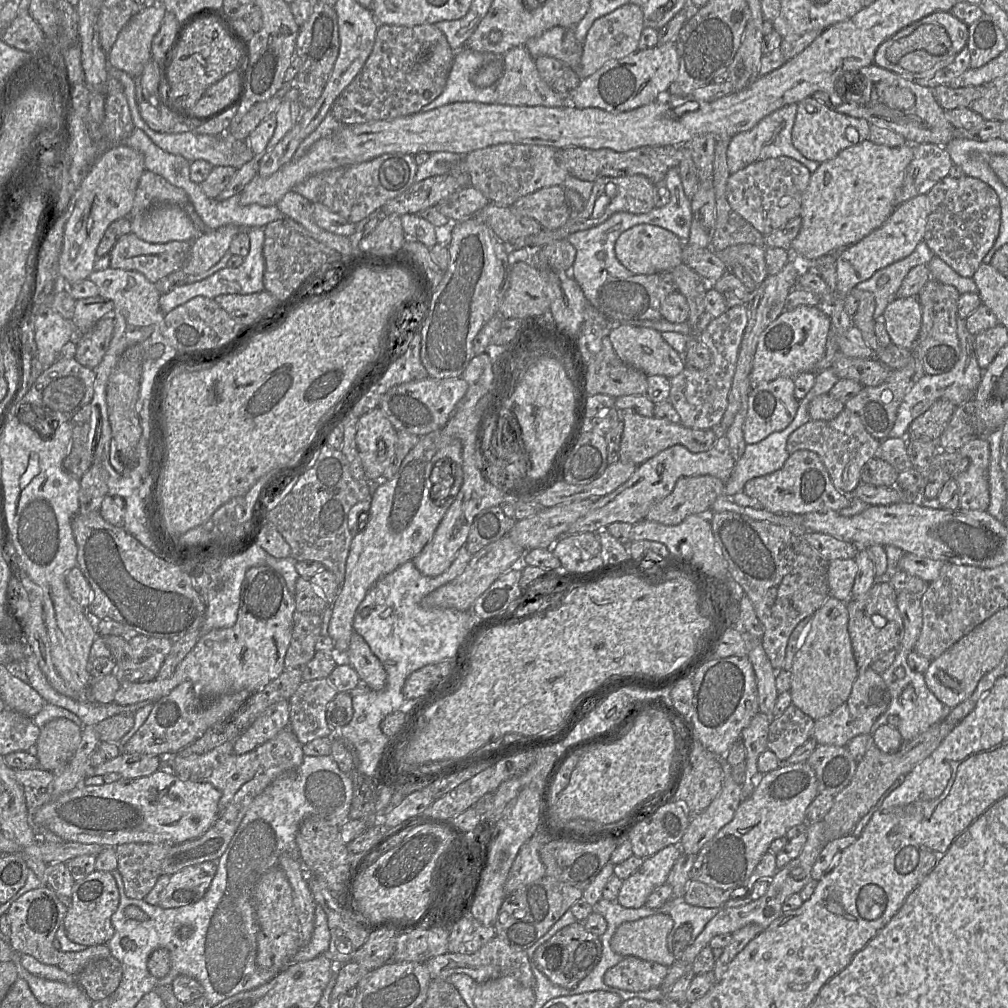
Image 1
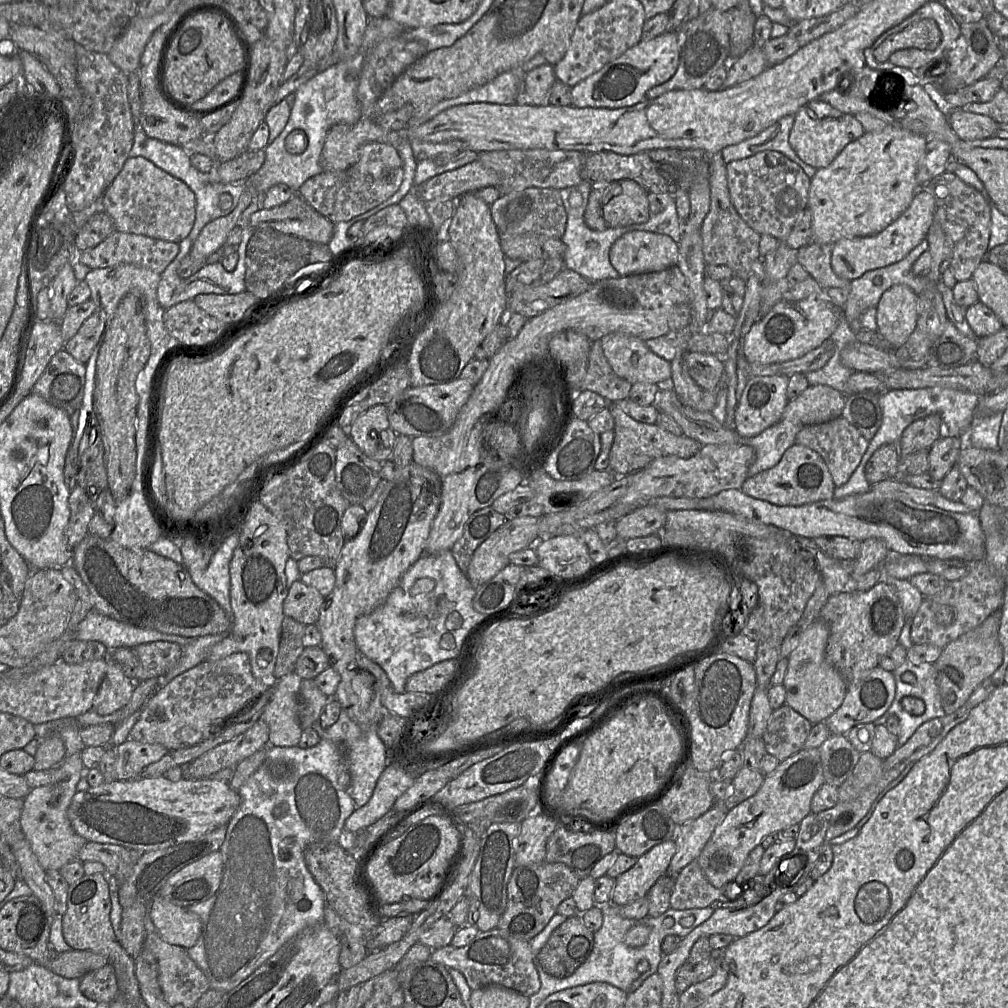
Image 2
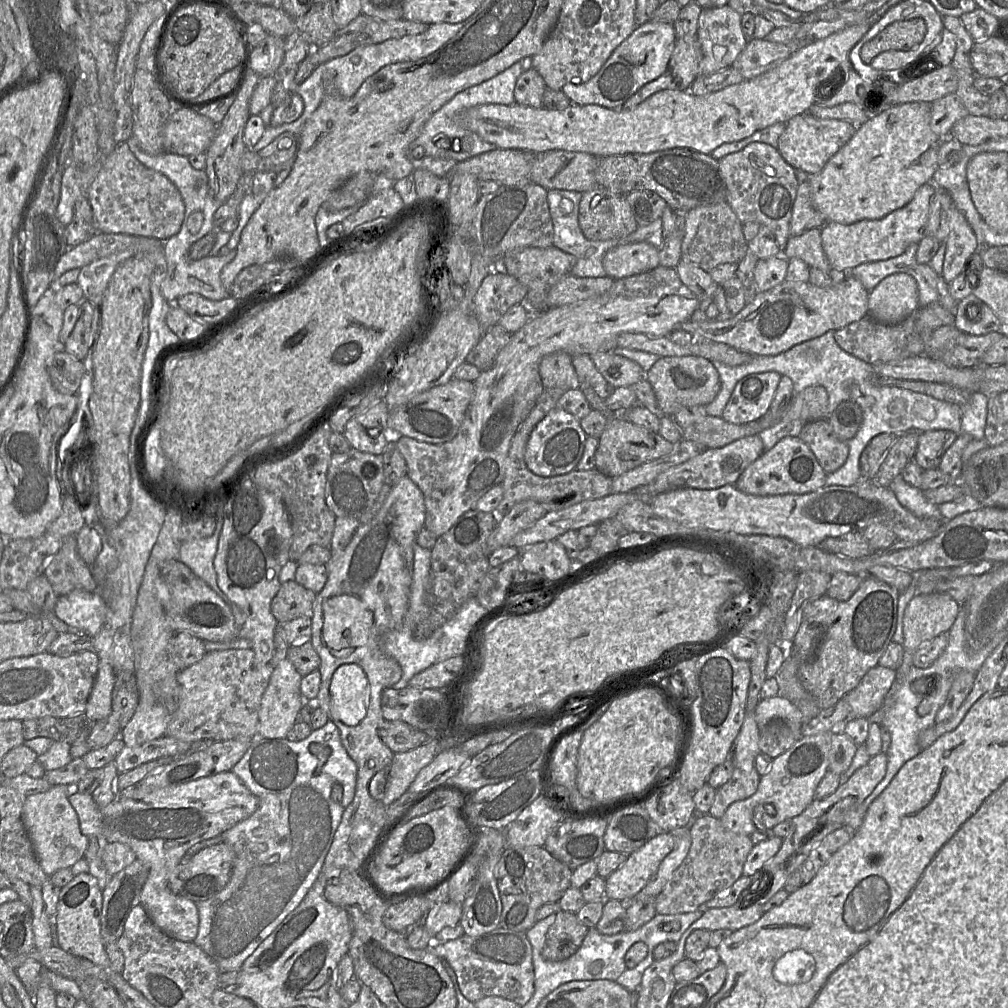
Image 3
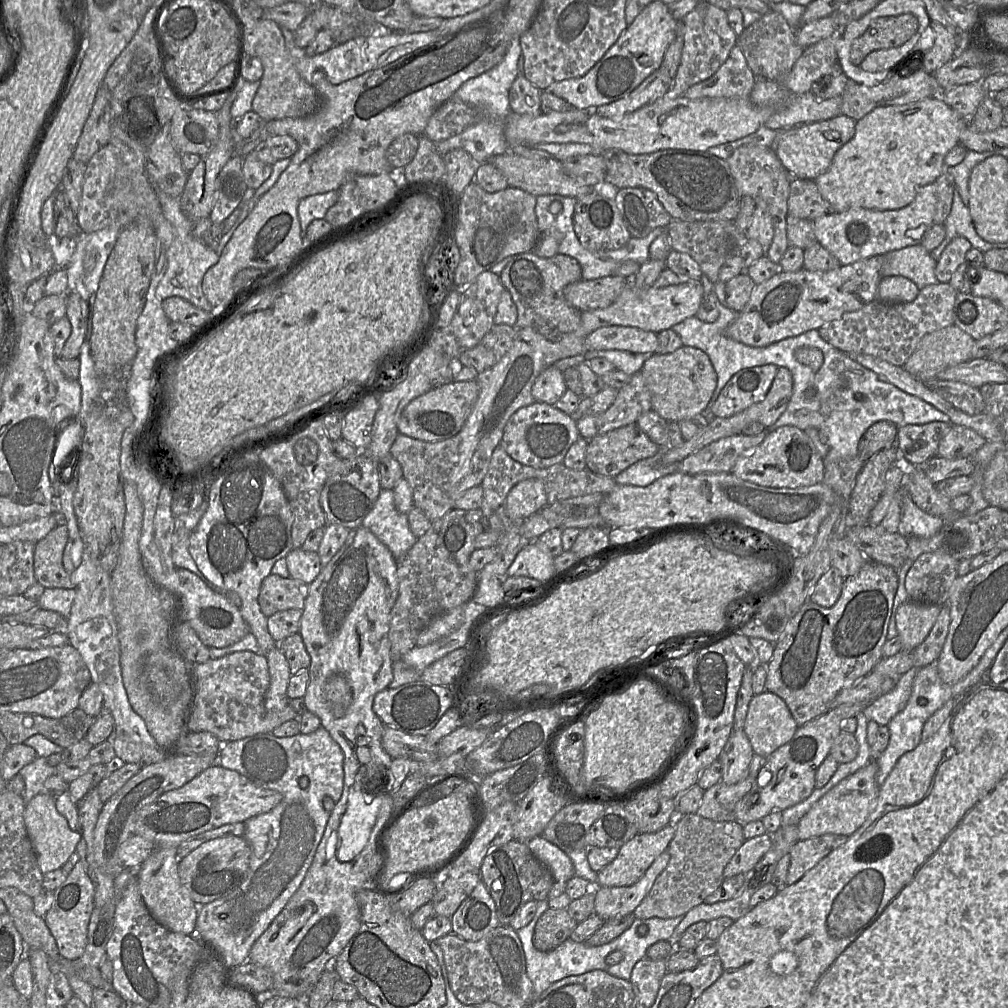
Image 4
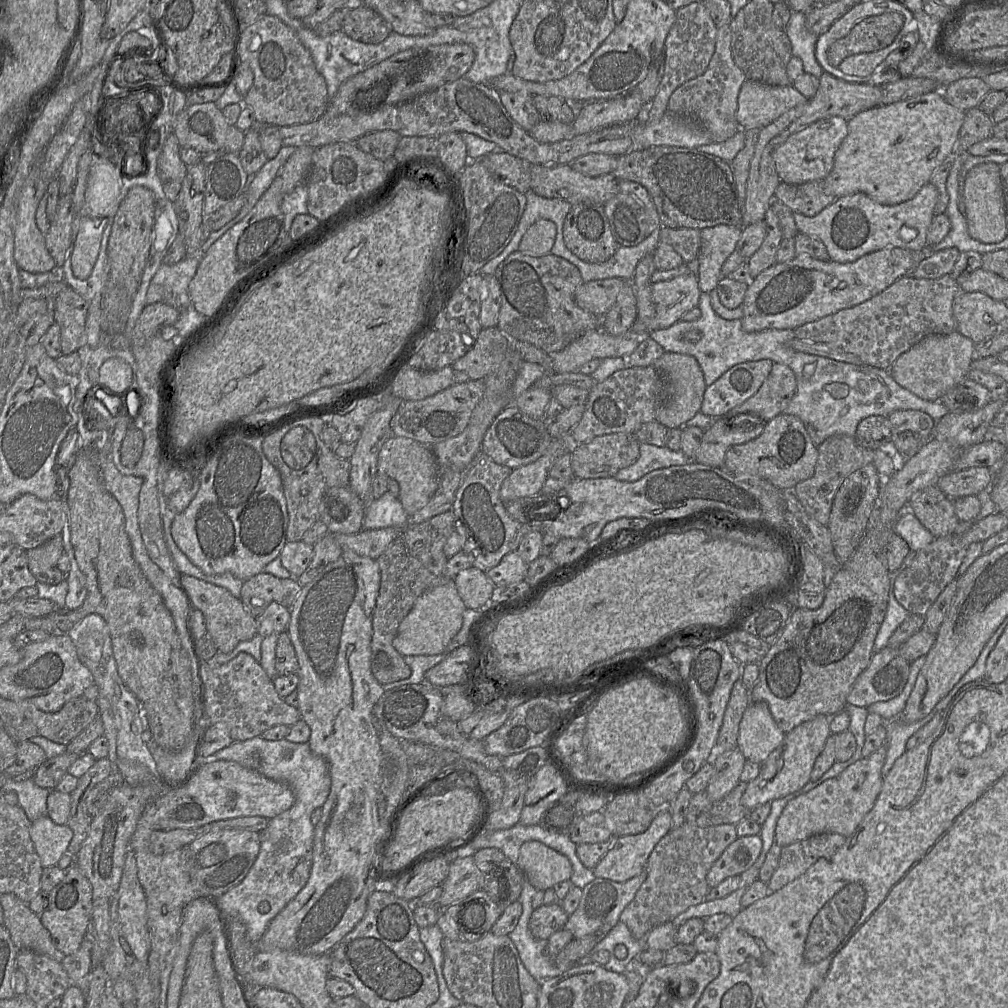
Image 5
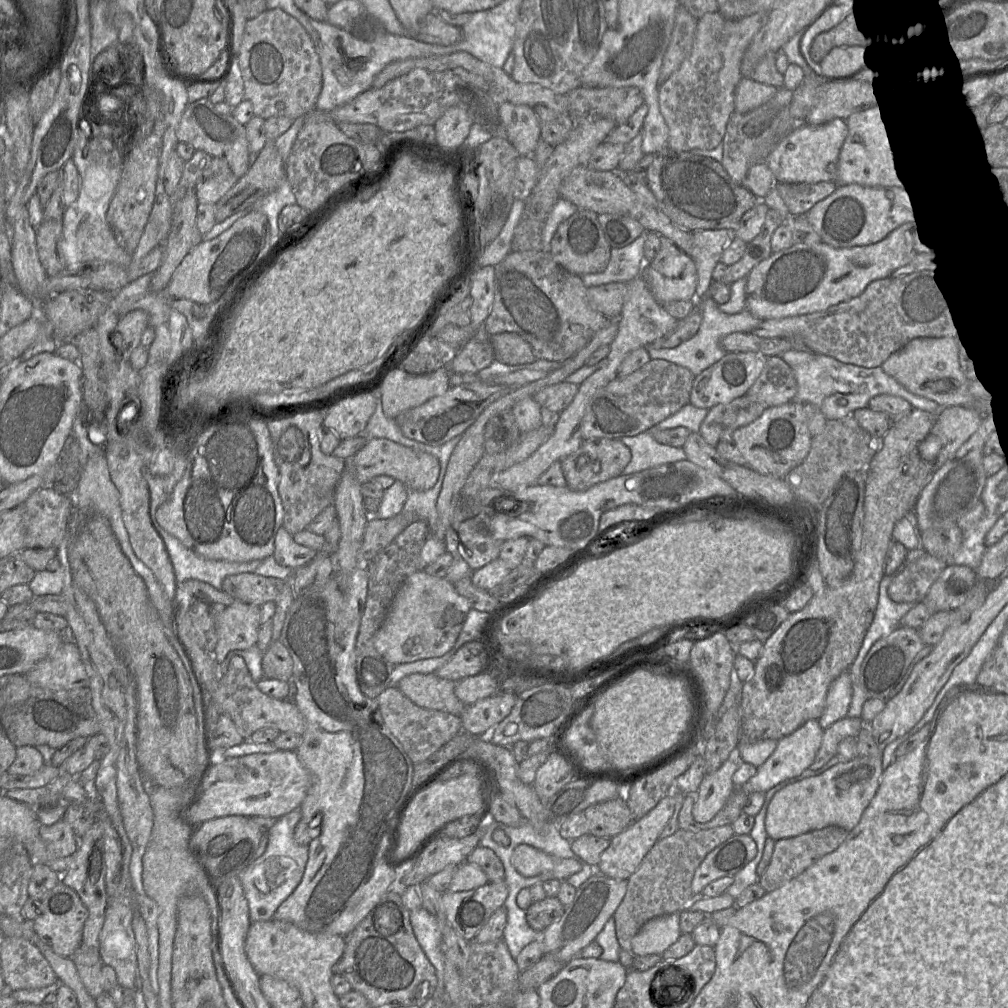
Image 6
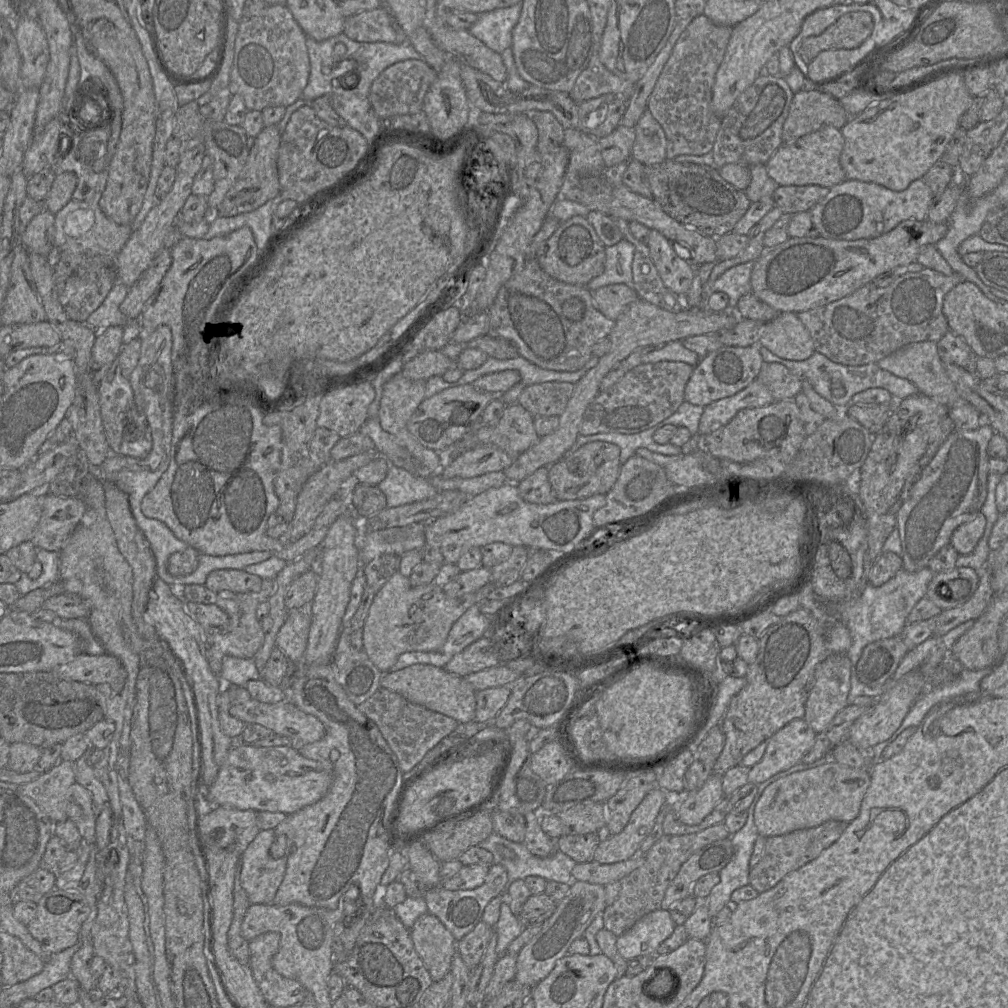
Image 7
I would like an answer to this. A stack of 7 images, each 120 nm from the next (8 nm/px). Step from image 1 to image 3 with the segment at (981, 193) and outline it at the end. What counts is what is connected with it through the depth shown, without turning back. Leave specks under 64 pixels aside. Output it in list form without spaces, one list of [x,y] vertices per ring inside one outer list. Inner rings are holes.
[[[953,204],[948,211],[948,225],[942,277],[950,284],[963,271],[969,257],[978,250],[978,242],[965,216]]]

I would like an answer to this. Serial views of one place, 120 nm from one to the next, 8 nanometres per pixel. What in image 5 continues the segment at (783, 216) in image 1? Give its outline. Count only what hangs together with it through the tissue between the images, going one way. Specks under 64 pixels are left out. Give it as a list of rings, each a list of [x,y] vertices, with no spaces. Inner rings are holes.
[[[768,208],[766,212],[765,223],[767,226],[767,235],[763,243],[760,248],[746,260],[749,272],[753,278],[777,262],[776,254],[783,239],[778,216],[770,208]]]

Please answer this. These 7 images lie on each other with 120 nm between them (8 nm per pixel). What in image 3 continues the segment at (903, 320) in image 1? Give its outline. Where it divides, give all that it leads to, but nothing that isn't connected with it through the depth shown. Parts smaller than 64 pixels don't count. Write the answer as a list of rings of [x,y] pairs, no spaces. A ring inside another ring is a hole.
[[[906,273],[887,276],[868,295],[868,312],[882,324],[899,324],[919,307],[917,282]]]

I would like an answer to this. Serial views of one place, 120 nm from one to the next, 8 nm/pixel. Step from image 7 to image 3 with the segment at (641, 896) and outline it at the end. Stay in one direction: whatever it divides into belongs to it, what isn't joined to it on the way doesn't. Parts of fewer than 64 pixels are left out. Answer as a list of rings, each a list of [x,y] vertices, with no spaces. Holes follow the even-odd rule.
[[[697,815],[689,825],[691,846],[682,864],[656,896],[658,914],[689,913],[701,909],[707,901],[726,892],[743,875],[744,863],[754,846],[750,837],[726,829],[721,819]]]

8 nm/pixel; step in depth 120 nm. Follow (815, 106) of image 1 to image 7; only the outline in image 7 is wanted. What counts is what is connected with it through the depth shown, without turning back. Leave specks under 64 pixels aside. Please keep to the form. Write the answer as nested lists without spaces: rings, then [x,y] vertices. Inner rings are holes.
[[[825,126],[791,143],[782,144],[767,161],[765,167],[768,175],[779,186],[820,185],[831,188],[846,179],[840,164],[843,147],[844,137],[841,130]]]

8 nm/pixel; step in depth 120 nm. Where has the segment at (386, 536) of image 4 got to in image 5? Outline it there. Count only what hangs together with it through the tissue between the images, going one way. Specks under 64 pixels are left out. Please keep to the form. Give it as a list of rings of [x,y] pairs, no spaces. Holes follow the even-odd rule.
[[[387,491],[379,499],[367,502],[362,529],[392,527],[403,531],[408,526],[408,519],[400,499]]]

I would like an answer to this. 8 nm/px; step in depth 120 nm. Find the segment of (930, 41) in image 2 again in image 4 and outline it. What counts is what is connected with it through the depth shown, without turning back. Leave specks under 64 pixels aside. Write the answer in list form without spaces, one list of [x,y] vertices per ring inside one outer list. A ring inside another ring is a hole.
[[[900,14],[876,18],[866,31],[853,41],[850,60],[859,66],[869,53],[898,47],[912,37],[916,37],[916,45],[923,32],[924,25],[914,16]]]

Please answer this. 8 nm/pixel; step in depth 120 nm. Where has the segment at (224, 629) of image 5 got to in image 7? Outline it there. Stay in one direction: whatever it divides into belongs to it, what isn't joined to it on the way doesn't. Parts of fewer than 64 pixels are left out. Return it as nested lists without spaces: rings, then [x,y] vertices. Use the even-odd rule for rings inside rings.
[[[263,579],[260,590],[236,593],[232,597],[221,597],[217,592],[209,590],[205,585],[189,584],[182,592],[183,601],[202,604],[212,604],[221,608],[230,617],[229,630],[220,638],[215,639],[213,644],[208,645],[206,651],[207,661],[212,672],[220,676],[223,658],[234,656],[238,658],[254,658],[262,646],[265,633],[262,630],[260,621],[256,617],[256,610],[259,604],[267,601],[274,592],[275,580]]]

